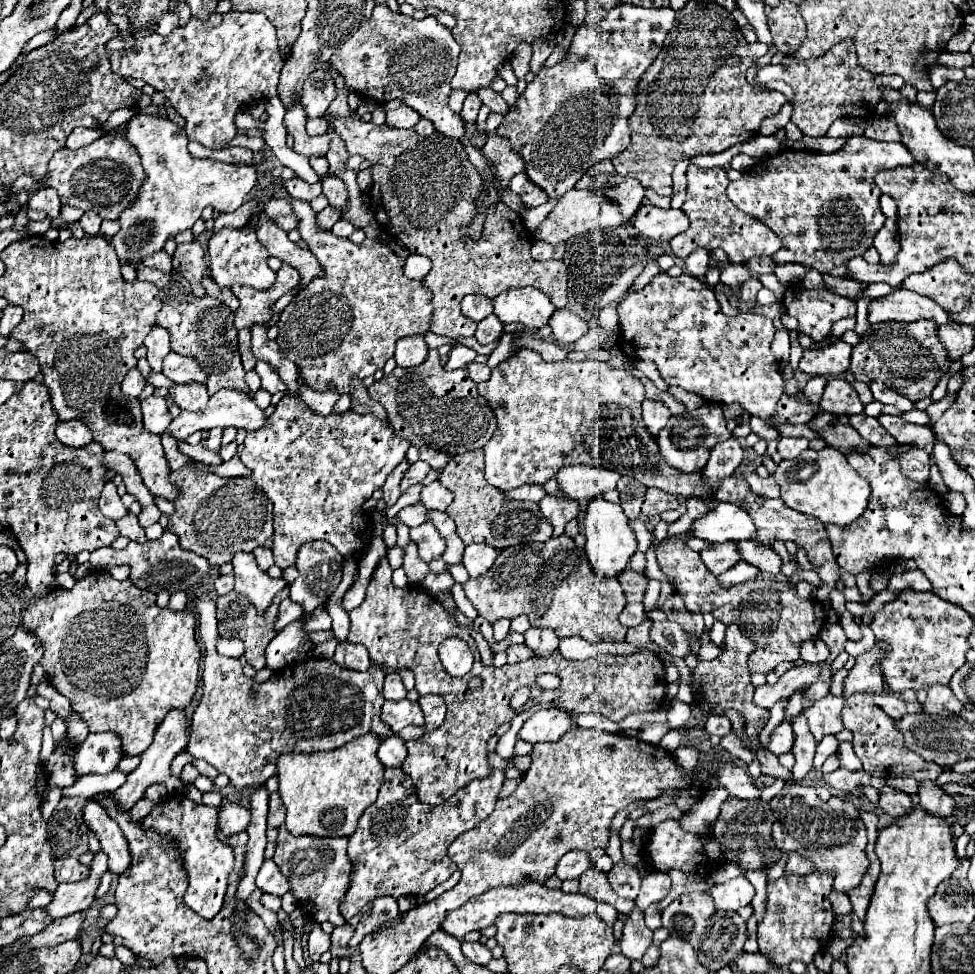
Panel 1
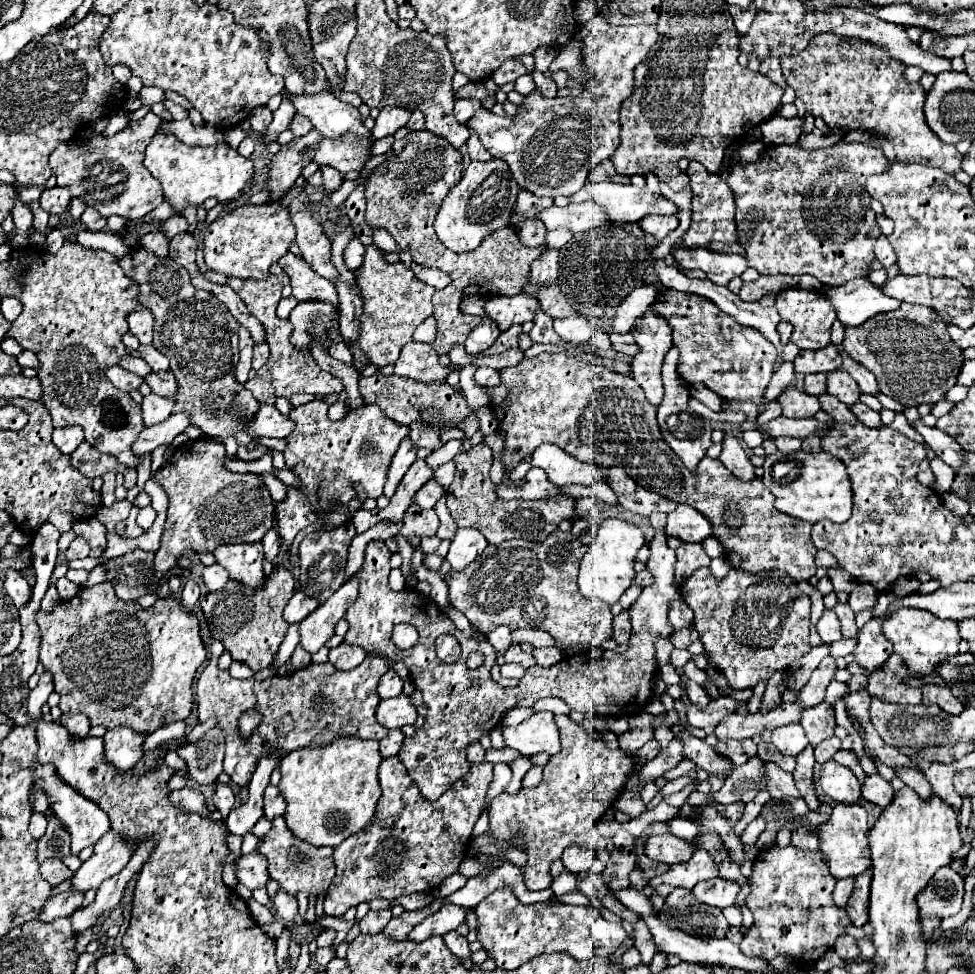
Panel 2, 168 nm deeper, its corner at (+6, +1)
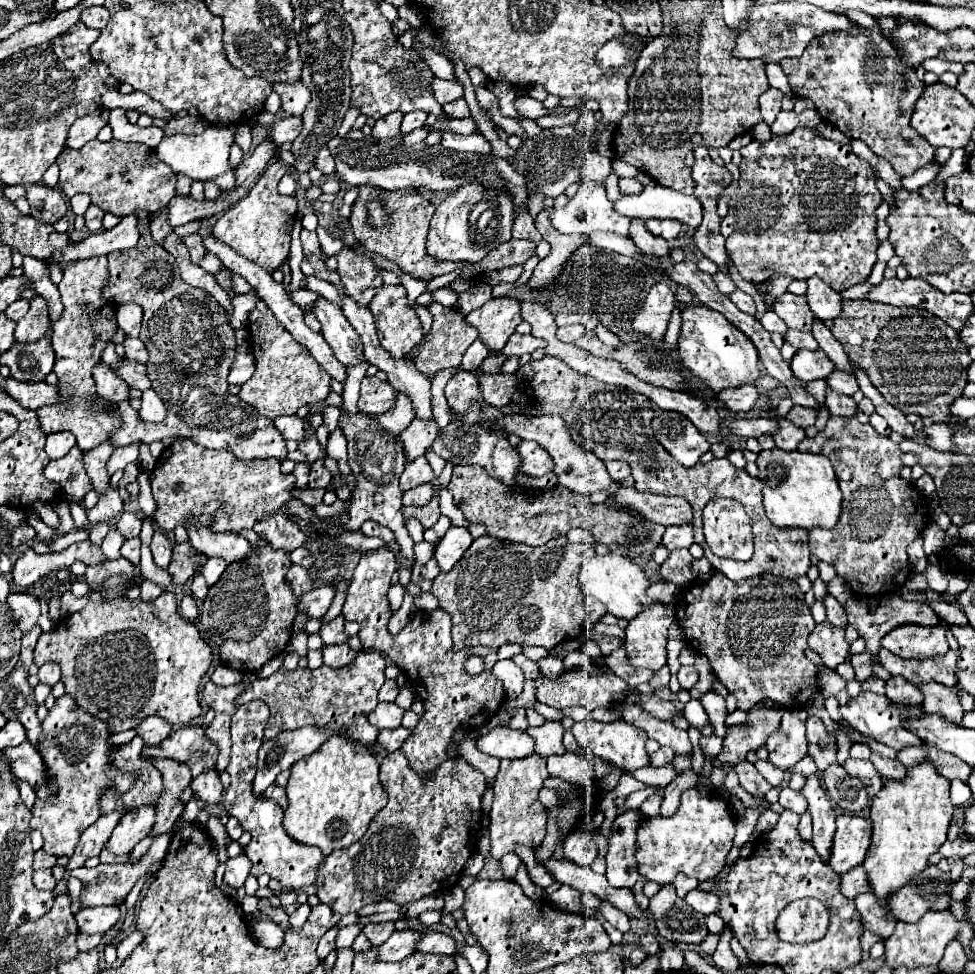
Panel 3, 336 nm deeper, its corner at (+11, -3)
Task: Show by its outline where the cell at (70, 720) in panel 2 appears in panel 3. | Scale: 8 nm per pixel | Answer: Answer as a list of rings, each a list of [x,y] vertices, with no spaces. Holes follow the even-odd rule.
[[[62,696],[56,700],[56,704],[50,708],[46,720],[42,722],[42,732],[40,732],[40,742],[36,744],[36,750],[40,752],[42,760],[44,760],[44,766],[46,766],[46,772],[48,776],[54,776],[56,778],[56,786],[54,790],[50,790],[48,786],[40,786],[36,790],[36,802],[32,806],[32,820],[30,820],[30,826],[34,830],[40,830],[42,836],[44,836],[44,850],[48,854],[54,854],[54,856],[72,856],[74,854],[74,848],[80,840],[80,834],[92,826],[98,816],[100,816],[100,798],[104,794],[104,790],[108,788],[116,788],[116,792],[124,794],[128,792],[134,784],[136,784],[136,778],[138,774],[136,772],[124,772],[124,770],[118,770],[112,760],[110,760],[110,752],[116,750],[118,746],[110,742],[110,730],[104,722],[100,722],[98,718],[90,716],[86,710],[80,710],[76,706],[76,700],[72,696]]]

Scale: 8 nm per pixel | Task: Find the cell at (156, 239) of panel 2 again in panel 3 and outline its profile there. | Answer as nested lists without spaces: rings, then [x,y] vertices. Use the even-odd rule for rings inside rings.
[[[160,208],[160,212],[156,212],[152,224],[150,224],[150,230],[152,230],[152,238],[162,244],[162,240],[172,232],[172,226],[168,226],[168,216],[164,214],[164,208]]]

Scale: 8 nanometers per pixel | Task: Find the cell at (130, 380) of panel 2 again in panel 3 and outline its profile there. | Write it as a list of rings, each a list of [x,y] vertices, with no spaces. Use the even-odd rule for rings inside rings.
[[[104,362],[94,366],[92,378],[94,378],[94,384],[96,384],[98,398],[110,400],[110,402],[128,400],[128,384],[124,380],[120,380]]]

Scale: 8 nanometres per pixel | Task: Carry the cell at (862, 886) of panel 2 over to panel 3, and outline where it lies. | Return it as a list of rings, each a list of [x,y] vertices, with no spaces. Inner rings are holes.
[[[872,892],[856,896],[854,902],[862,916],[864,930],[880,934],[882,938],[888,938],[894,932],[896,920],[890,920],[890,912],[884,908],[884,904],[880,904],[880,900]]]

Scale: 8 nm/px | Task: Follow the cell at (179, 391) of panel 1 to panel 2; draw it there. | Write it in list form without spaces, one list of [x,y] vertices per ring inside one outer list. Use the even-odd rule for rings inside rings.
[[[153,372],[145,378],[145,382],[151,386],[151,390],[163,398],[175,400],[177,396],[177,380],[173,378],[173,372]]]

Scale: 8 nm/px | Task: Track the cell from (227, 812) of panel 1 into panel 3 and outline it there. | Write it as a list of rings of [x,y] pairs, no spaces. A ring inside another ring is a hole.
[[[204,770],[202,774],[198,774],[190,788],[196,792],[196,796],[206,802],[206,804],[216,804],[222,800],[222,782],[218,778],[218,772],[212,770]]]

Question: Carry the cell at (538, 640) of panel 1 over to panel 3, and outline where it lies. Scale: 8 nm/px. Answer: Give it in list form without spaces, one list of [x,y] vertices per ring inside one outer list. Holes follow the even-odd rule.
[[[546,656],[546,658],[542,658],[542,660],[538,662],[538,666],[540,666],[542,676],[546,676],[546,678],[550,678],[550,680],[556,680],[556,678],[564,672],[564,664],[562,664],[562,660],[560,660],[560,658],[554,658],[554,656]]]

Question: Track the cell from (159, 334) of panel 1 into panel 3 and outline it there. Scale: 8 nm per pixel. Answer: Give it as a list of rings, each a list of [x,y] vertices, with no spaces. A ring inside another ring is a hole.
[[[116,304],[116,322],[126,332],[126,336],[140,334],[142,306],[138,304]]]

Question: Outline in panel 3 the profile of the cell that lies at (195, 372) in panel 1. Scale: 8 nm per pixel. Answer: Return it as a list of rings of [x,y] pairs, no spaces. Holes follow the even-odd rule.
[[[124,338],[124,354],[126,354],[126,358],[132,358],[132,360],[138,360],[138,362],[146,362],[148,360],[148,350],[146,350],[146,346],[142,344],[142,340],[140,338]]]

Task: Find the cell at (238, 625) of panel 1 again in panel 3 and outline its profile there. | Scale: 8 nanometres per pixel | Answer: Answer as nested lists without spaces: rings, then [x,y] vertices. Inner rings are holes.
[[[260,536],[258,542],[252,546],[252,552],[248,558],[240,562],[228,564],[220,580],[210,588],[204,604],[202,604],[202,614],[200,614],[200,628],[202,634],[208,642],[214,642],[220,650],[220,660],[238,670],[238,672],[258,672],[264,664],[268,664],[274,656],[282,654],[284,648],[288,646],[292,638],[292,622],[298,612],[296,600],[292,594],[290,584],[286,582],[286,572],[292,566],[290,562],[290,552],[286,550],[272,550],[268,542]]]

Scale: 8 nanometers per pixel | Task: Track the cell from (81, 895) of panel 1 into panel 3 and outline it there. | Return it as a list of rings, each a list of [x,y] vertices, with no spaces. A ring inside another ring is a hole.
[[[142,806],[130,810],[114,828],[106,848],[112,854],[128,854],[142,838],[148,836],[148,830],[152,830],[152,822],[156,822],[154,806]]]

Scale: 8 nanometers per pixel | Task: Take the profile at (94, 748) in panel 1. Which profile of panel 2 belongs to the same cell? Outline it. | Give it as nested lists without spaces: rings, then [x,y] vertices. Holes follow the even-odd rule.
[[[113,728],[107,730],[103,736],[105,742],[105,762],[109,762],[117,770],[129,770],[137,764],[137,760],[143,756],[141,744],[147,736],[137,734],[131,728]]]

